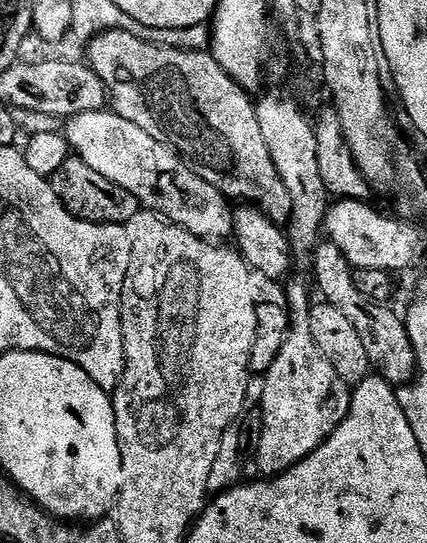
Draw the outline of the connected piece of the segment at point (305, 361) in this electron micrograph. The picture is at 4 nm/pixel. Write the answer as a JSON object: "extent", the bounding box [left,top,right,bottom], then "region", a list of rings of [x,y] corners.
{"extent":[256,286,352,479],"region":[[[306,286],[289,287],[286,300],[290,314],[288,337],[272,366],[263,374],[264,390],[258,409],[264,426],[260,429],[256,465],[268,479],[293,469],[323,441],[327,441],[332,432],[339,429],[342,419],[346,419],[352,402],[349,385],[340,380],[332,364],[324,358],[318,343],[314,343],[314,331],[310,331],[313,304],[313,298],[308,298]]]}

